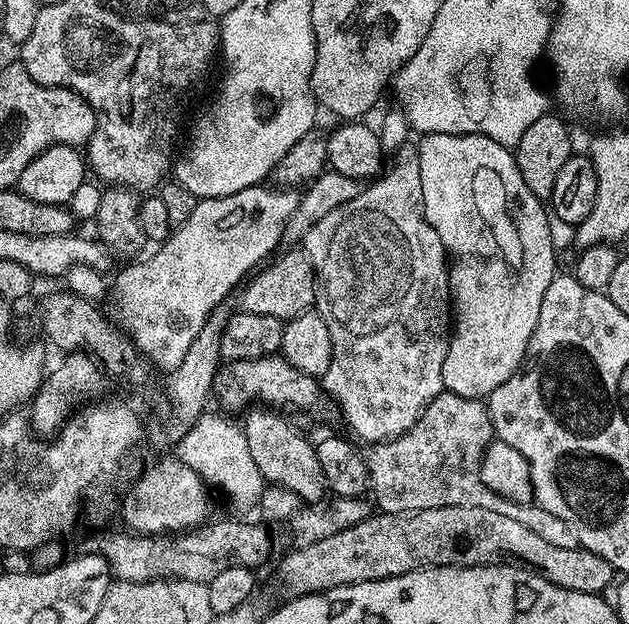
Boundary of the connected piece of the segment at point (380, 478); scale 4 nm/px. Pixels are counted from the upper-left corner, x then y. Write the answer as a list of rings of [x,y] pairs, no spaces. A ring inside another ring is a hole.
[[[442,391],[429,402],[427,409],[421,414],[421,420],[398,439],[372,444],[371,450],[365,455],[365,463],[369,467],[371,495],[376,506],[384,514],[403,513],[404,511],[422,511],[423,509],[439,509],[440,507],[478,507],[491,509],[494,513],[503,513],[507,517],[527,525],[534,533],[539,533],[551,545],[559,545],[563,549],[575,549],[581,546],[579,537],[567,521],[555,517],[555,513],[547,513],[547,509],[533,503],[516,503],[507,497],[499,497],[484,484],[482,479],[482,459],[490,443],[494,442],[495,432],[489,416],[488,406],[480,399],[468,399],[451,391]]]

